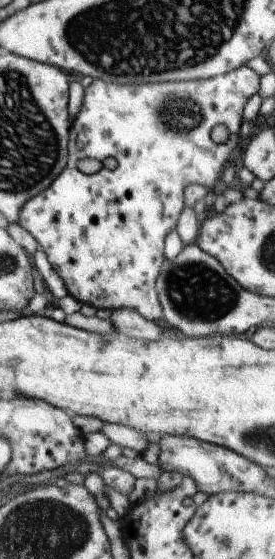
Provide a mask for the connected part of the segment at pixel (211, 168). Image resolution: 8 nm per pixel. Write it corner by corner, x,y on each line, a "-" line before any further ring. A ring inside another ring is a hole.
249,65
240,66
228,73
216,76
215,78
205,80
190,80
187,82
178,83
158,83
158,85
120,85
104,80
93,79
89,85
83,88
82,107
69,125
69,138
67,141
67,162
64,169
54,178
54,181
48,188
34,197
27,199
20,206
16,224
20,225
23,230
26,230
33,238
38,248
40,248
47,257
48,263
52,269
56,271
56,275
60,277
64,284
64,289
67,295
72,296
80,303
92,306
94,309
120,309
128,307
132,311
136,311
138,315
153,321
155,324
163,324
161,307
157,300
156,292
154,291
155,277
158,273
159,265
164,259
163,243
164,238
170,228
174,228
178,214
184,207
183,191
187,185
200,184
207,189
218,188
221,171
230,152
233,153
236,145
238,145
239,129
241,122
241,109
245,101
257,93
259,86
259,75
250,69
-
214,125
222,125
228,131
228,139
222,144
214,143
210,138
210,129
-
80,159
96,159
100,161
100,169
91,175
81,173
76,168
76,163

